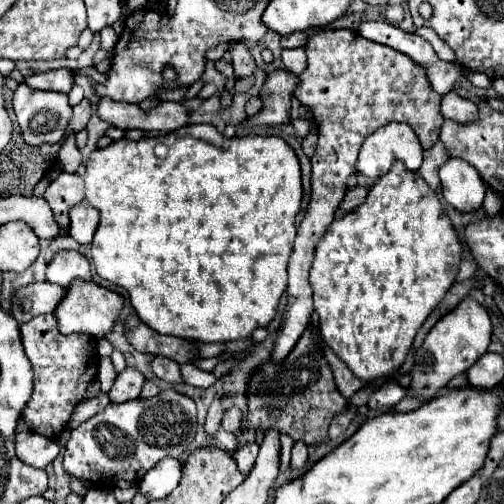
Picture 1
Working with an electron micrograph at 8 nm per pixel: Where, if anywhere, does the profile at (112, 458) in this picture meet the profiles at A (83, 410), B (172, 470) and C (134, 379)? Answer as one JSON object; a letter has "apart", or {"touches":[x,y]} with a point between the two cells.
{"A":{"touches":[92,416]},"B":{"touches":[155,465]},"C":{"touches":[125,401]}}

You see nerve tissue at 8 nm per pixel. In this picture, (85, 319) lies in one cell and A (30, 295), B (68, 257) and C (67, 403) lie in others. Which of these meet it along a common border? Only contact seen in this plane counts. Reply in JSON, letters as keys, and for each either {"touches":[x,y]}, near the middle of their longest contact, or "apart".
{"A":{"touches":[62,300]},"B":{"touches":[79,280]},"C":{"touches":[71,333]}}

